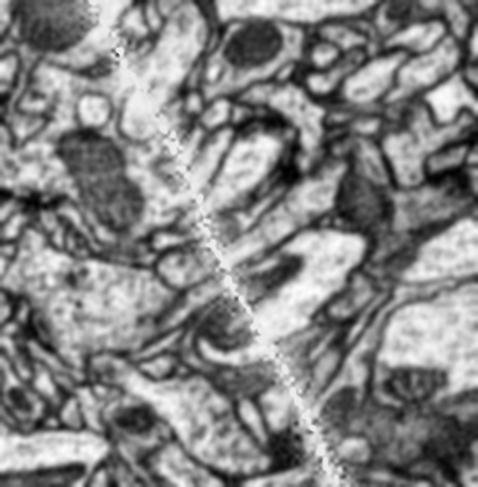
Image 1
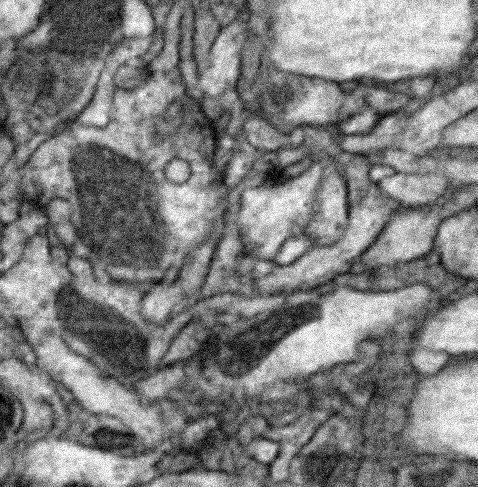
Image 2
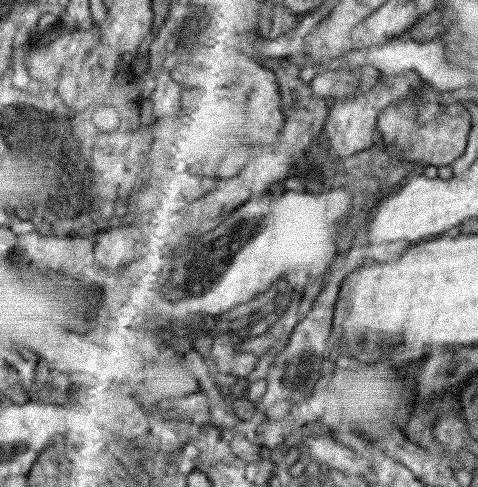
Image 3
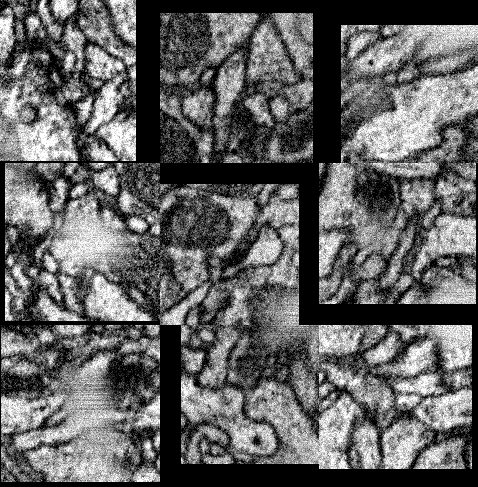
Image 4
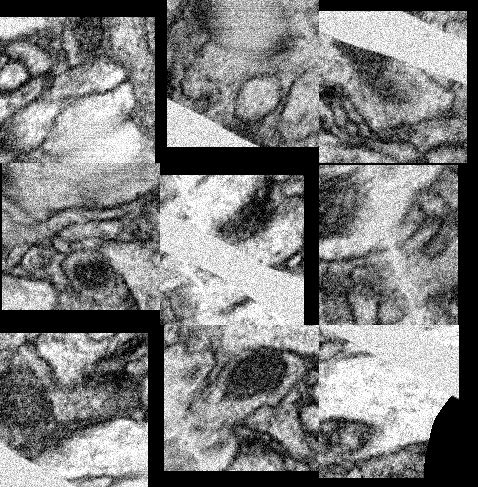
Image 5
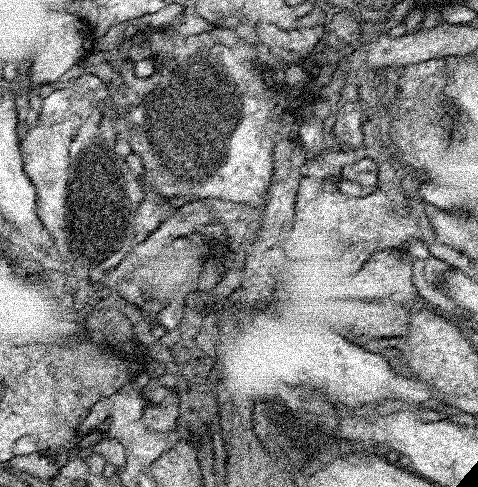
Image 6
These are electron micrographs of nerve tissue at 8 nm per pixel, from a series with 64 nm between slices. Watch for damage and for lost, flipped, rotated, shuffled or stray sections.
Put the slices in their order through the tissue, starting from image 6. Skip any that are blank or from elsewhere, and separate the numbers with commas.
6, 4, 2, 3, 1, 5

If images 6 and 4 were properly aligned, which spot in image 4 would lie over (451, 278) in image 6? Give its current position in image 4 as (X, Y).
(452, 399)

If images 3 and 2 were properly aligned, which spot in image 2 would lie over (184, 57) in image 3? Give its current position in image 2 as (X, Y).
(263, 121)

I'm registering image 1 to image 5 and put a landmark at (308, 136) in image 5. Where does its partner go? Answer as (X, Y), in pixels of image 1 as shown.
(150, 140)

